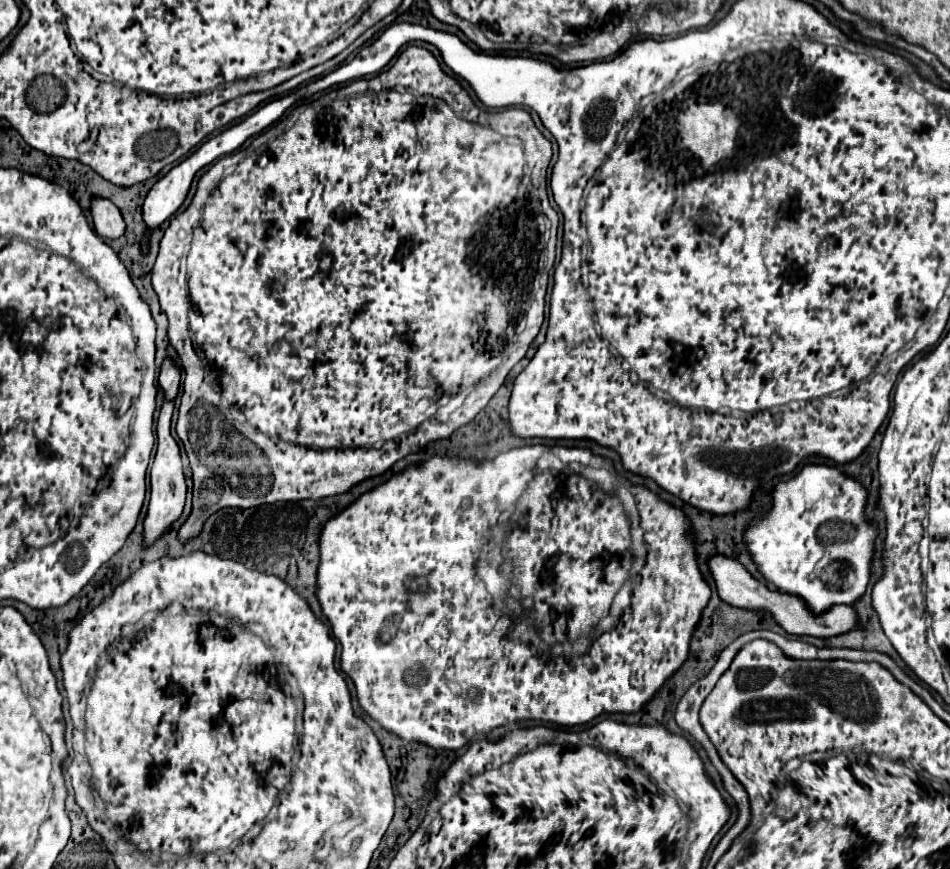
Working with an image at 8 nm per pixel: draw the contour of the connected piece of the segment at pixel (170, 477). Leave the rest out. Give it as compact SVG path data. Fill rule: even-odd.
M163 402L157 418L157 452L151 466L151 500L149 500L147 516L143 520L145 548L151 548L165 534L165 528L169 528L169 524L177 522L183 516L183 506L185 506L187 486L185 486L179 446L171 436L171 414L173 414L173 402Z

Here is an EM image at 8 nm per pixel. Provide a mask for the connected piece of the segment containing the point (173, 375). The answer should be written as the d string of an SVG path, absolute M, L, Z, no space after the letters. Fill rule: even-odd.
M165 360L159 374L159 386L163 390L165 400L175 400L179 392L179 370L173 366L171 360Z

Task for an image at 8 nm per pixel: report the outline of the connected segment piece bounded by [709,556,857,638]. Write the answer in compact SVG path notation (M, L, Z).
M713 556L709 560L711 574L715 578L715 586L719 592L719 598L725 600L727 604L739 606L739 608L749 608L749 610L763 610L769 612L775 622L787 632L787 634L797 634L797 636L815 636L815 638L831 638L843 632L849 632L851 628L857 626L857 614L851 606L833 606L829 612L821 612L813 616L809 608L805 608L803 600L797 600L797 596L789 596L777 590L769 590L763 582L755 580L741 562L725 558L725 556Z

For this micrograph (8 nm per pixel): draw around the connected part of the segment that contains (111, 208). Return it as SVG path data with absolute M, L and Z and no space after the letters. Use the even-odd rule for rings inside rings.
M93 200L91 204L93 226L103 238L119 238L125 230L119 208L111 200Z

